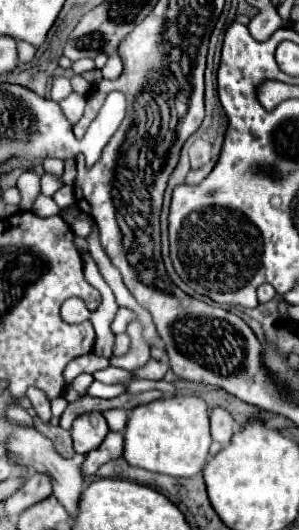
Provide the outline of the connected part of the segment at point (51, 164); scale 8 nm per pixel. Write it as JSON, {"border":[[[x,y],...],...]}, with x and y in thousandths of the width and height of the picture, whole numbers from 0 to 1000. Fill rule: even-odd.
{"border":[[[151,296],[144,300],[144,315],[157,326],[177,326],[191,334],[211,330],[211,304],[204,300],[177,300],[177,296]]]}

